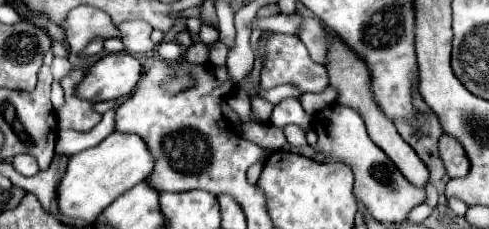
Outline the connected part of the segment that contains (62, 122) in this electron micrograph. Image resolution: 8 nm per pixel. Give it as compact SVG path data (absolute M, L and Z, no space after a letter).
M75 69L67 79L61 81L61 87L65 89L65 103L55 113L60 130L91 131L101 121L101 115L95 113L93 103L79 99L75 93L81 79L83 73Z

